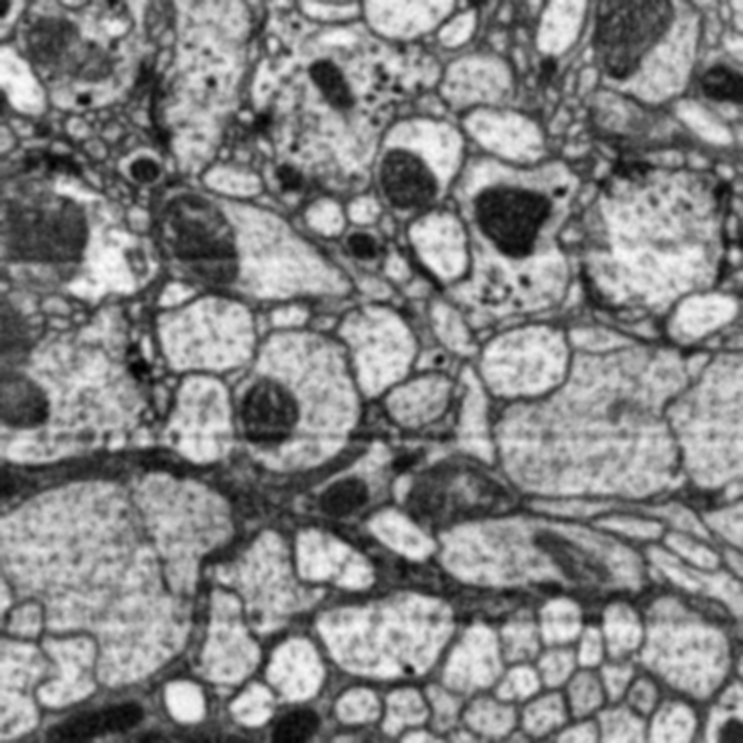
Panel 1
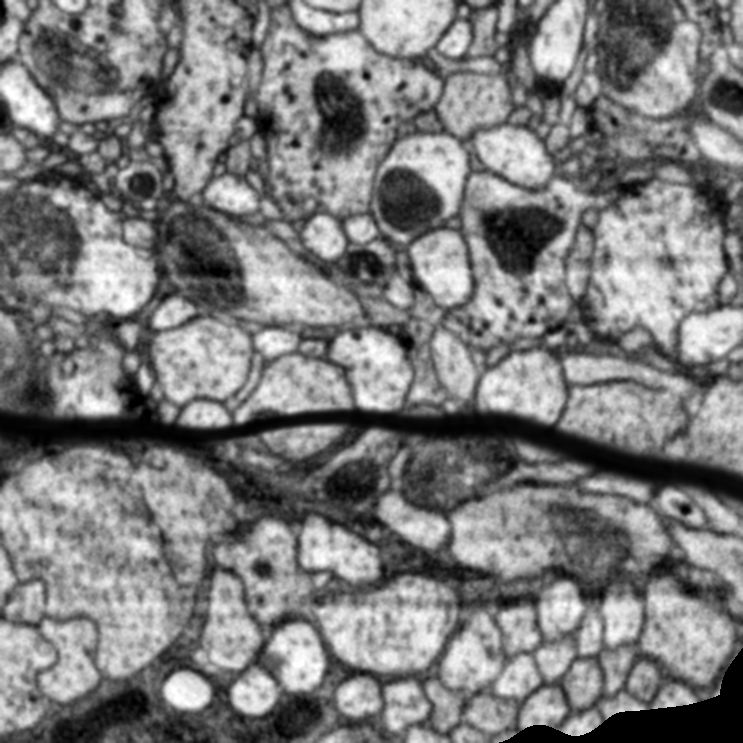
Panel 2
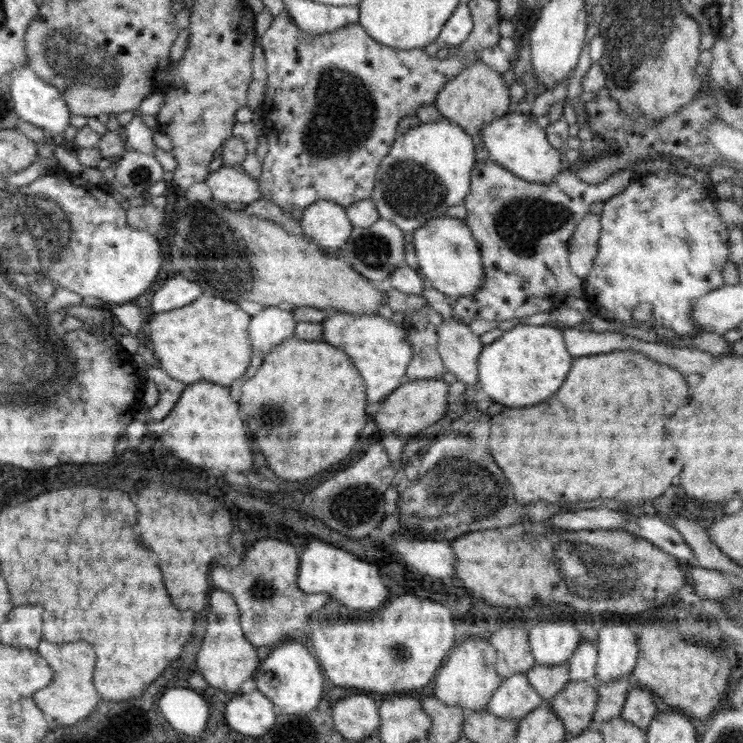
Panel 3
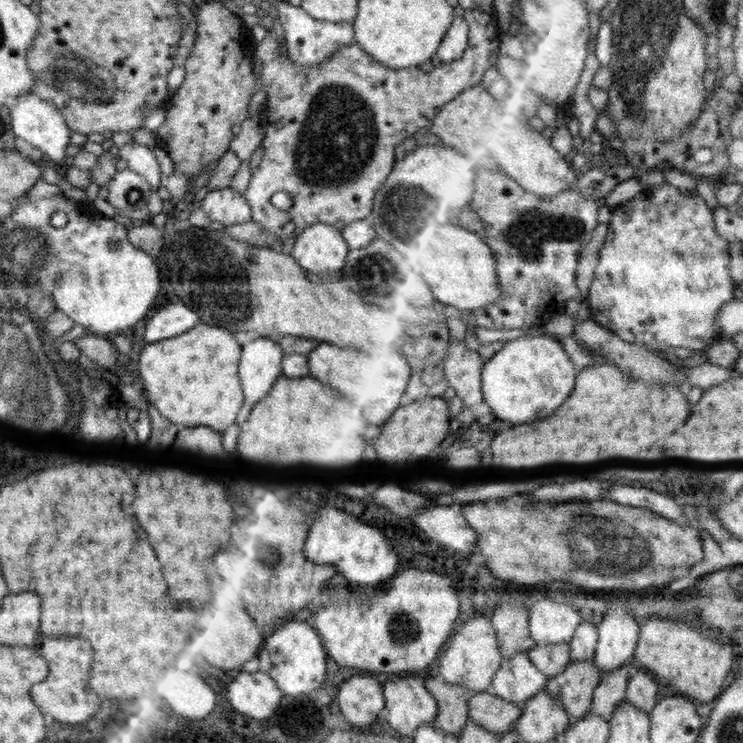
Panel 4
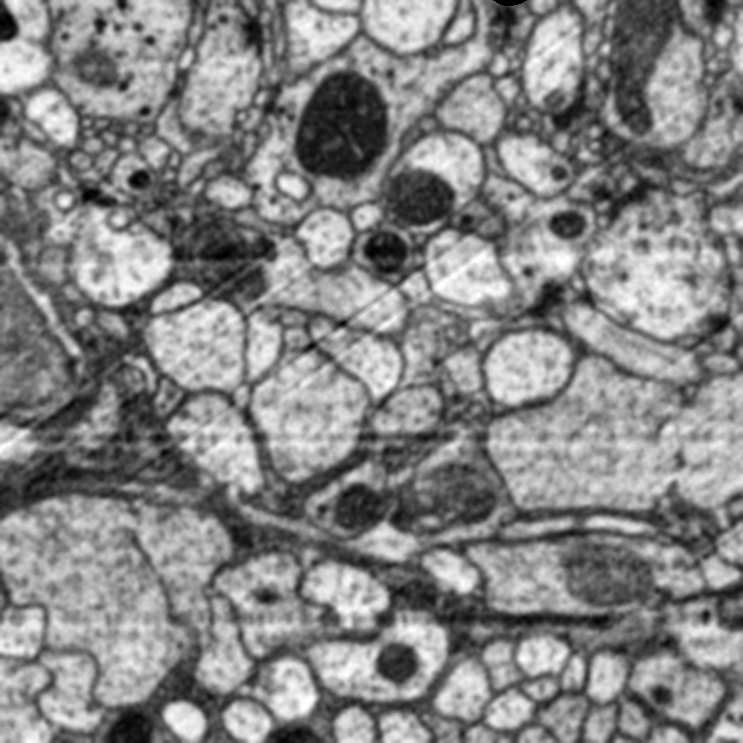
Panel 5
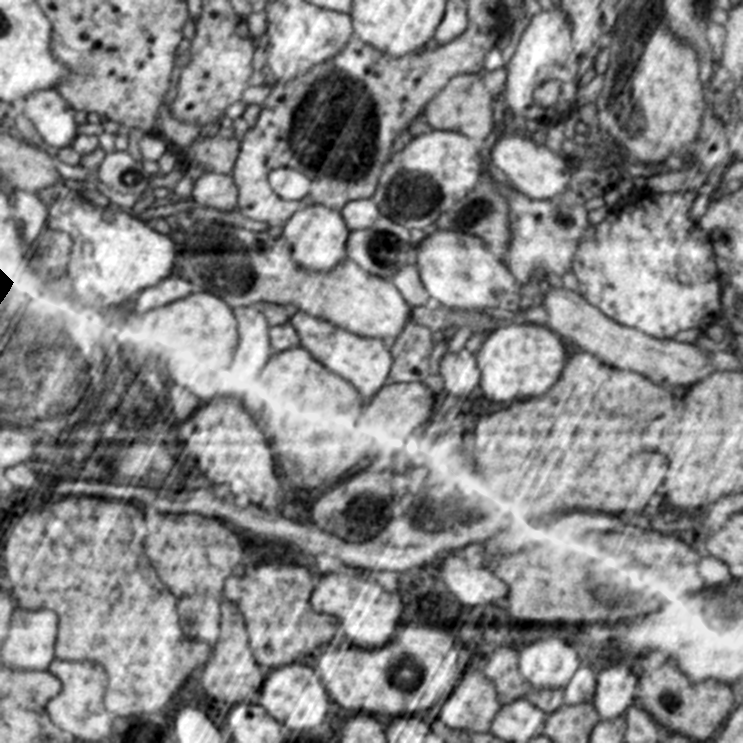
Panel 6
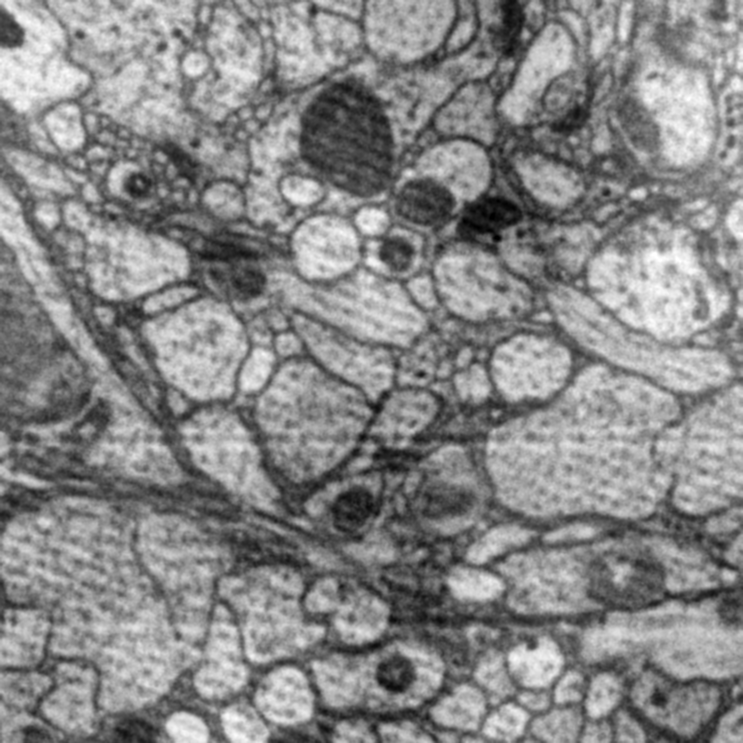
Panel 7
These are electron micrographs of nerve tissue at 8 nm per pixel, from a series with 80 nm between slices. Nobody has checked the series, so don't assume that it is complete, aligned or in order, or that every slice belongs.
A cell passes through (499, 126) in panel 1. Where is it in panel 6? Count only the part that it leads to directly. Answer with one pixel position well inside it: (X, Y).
(535, 169)

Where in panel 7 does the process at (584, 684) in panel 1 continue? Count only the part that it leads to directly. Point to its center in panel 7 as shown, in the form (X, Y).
(559, 728)

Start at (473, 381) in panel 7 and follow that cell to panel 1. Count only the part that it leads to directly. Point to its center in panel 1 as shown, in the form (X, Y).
(446, 321)

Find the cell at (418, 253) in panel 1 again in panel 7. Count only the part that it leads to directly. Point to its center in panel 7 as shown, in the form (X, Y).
(472, 284)

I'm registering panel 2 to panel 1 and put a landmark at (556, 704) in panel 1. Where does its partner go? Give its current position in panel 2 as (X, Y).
(558, 689)

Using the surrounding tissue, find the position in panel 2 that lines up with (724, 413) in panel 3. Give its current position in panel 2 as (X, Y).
(720, 450)

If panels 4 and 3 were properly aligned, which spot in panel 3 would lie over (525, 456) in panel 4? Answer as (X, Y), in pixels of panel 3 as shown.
(522, 438)

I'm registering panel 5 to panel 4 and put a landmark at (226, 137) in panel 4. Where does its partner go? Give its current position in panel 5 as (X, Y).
(231, 122)

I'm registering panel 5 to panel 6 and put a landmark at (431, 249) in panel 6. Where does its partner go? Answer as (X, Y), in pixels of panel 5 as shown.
(440, 254)

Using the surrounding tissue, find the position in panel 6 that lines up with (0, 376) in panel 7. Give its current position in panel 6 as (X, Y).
(9, 381)

